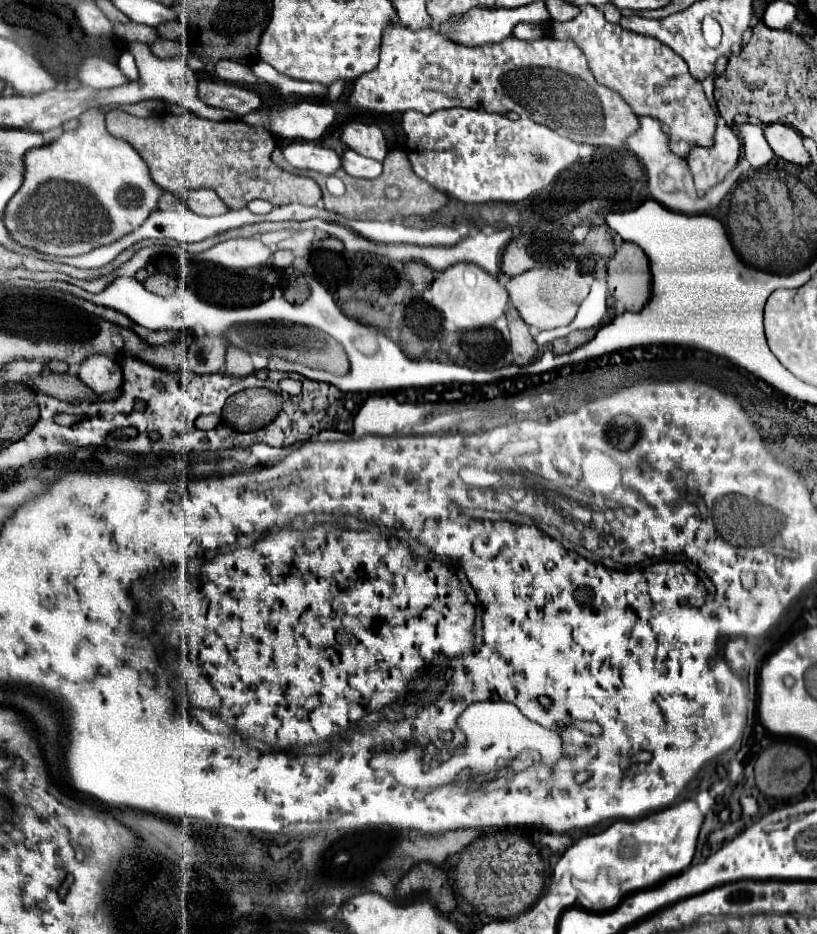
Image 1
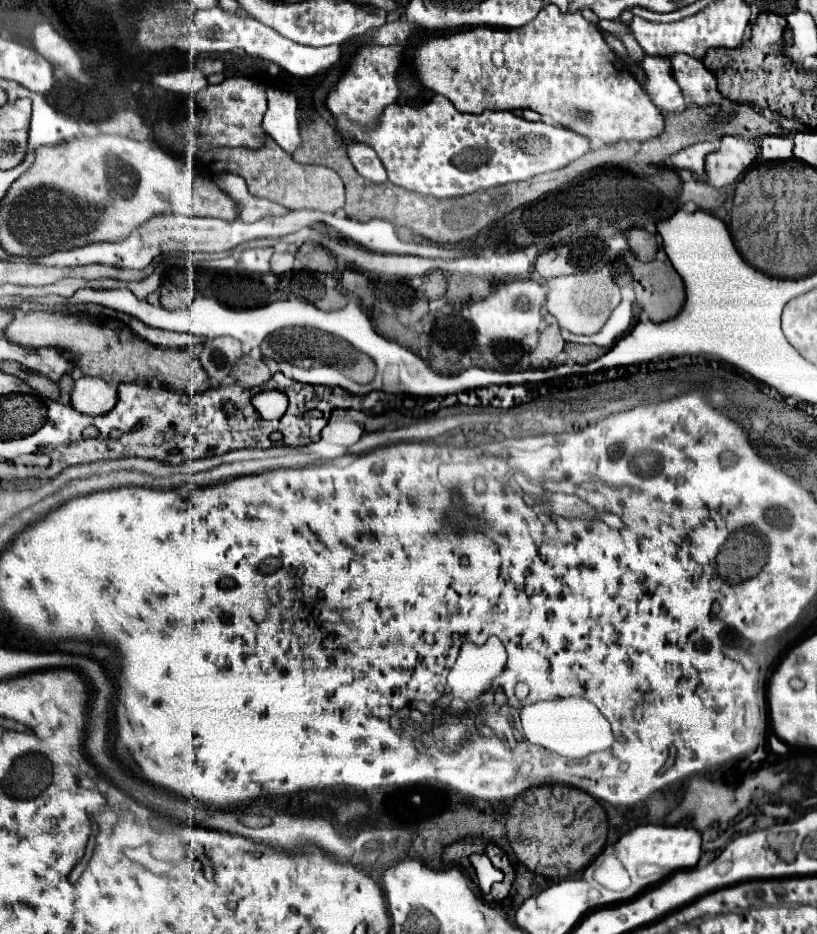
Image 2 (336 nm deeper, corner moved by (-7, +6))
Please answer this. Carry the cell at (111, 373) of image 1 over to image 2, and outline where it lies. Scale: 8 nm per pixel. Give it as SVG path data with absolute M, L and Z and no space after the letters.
M80 377L72 389L70 405L86 415L108 413L118 399L118 389L102 377Z

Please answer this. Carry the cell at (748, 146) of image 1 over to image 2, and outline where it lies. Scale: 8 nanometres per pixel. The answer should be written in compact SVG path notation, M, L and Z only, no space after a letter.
M772 135L760 141L760 157L764 161L778 161L792 157L792 137Z

